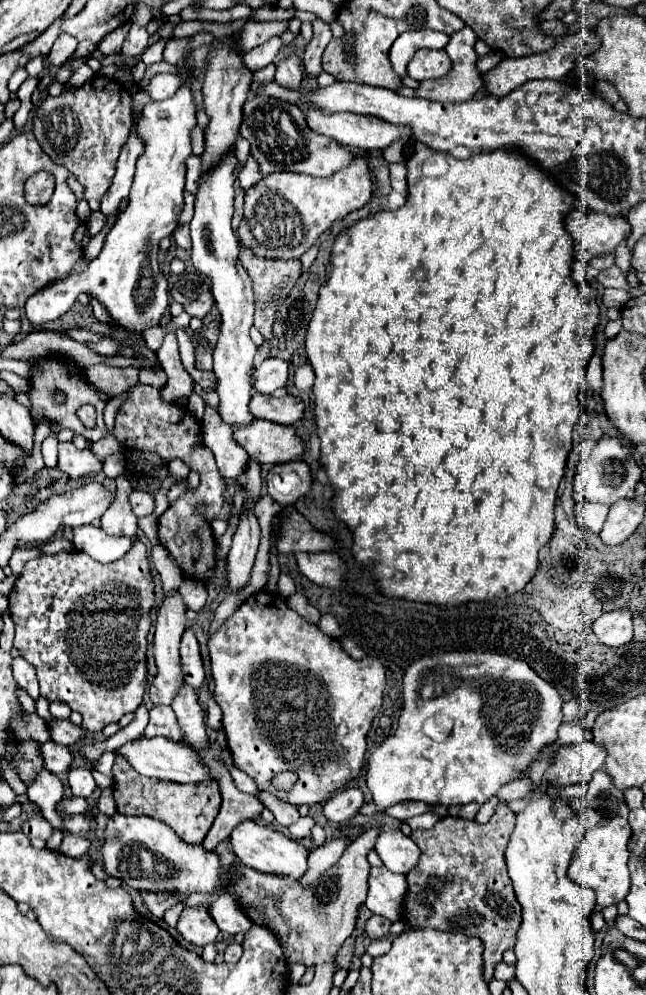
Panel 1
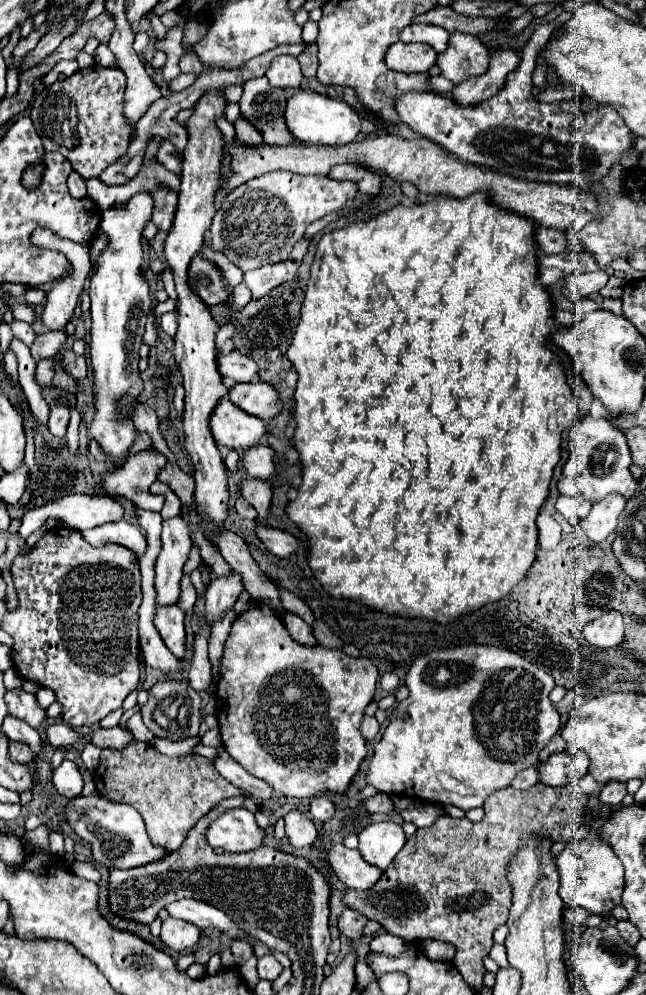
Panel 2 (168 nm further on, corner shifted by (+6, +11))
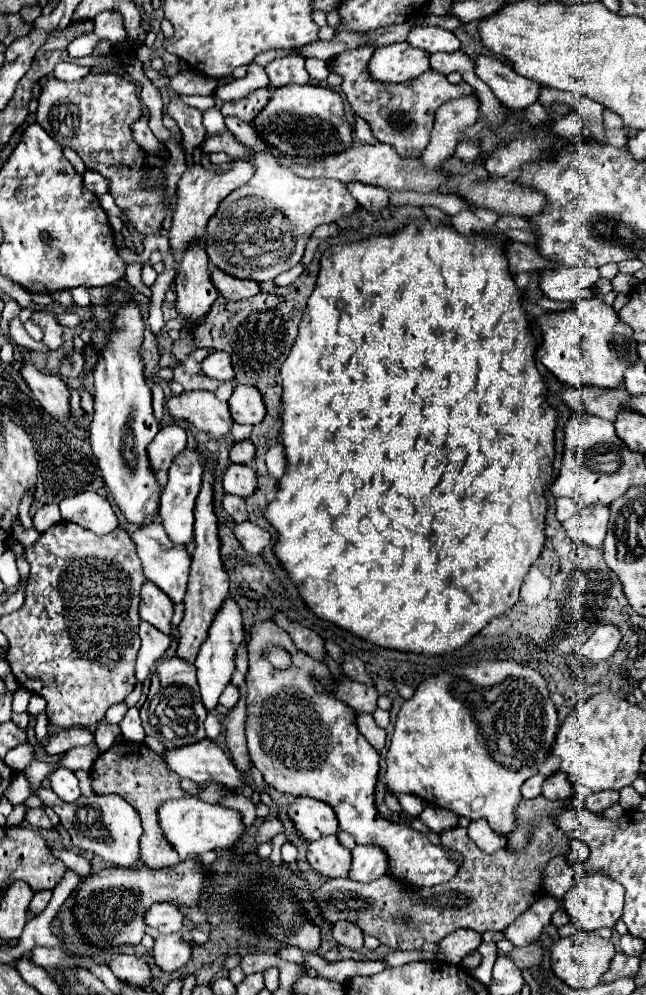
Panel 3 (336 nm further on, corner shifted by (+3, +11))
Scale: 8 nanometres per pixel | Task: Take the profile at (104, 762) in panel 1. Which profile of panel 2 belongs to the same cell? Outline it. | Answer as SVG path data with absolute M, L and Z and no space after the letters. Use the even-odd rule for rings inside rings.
M57 722L57 724L49 724L47 730L45 730L45 742L51 744L53 748L59 748L59 746L71 746L75 742L81 740L81 734L77 734L71 726L63 724L63 722Z

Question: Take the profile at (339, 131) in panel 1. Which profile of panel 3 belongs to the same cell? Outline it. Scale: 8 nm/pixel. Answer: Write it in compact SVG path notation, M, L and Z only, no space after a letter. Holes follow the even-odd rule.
M282 86L272 92L268 106L254 120L256 132L278 150L294 156L324 156L352 146L352 124L344 116L344 100L332 88Z

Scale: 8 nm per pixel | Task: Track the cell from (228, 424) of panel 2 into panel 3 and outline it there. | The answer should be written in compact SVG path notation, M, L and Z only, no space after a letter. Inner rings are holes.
M194 390L172 396L168 400L168 412L176 420L188 420L210 438L224 438L234 426L228 404L220 402L208 390Z

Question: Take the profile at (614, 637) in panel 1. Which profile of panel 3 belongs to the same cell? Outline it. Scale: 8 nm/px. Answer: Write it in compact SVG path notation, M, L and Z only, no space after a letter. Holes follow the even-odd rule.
M600 624L596 632L580 646L580 654L594 662L608 660L616 652L620 642L622 642L622 634L614 624Z

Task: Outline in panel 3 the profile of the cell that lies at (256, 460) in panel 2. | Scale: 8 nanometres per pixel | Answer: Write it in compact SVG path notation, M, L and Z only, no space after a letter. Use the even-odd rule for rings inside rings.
M250 440L236 442L230 450L230 460L234 464L252 464L256 458L256 446Z

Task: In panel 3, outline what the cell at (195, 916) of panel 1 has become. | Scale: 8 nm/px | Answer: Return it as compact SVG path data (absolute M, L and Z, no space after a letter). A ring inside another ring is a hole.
M172 932L166 936L160 934L156 938L154 958L162 970L166 970L166 972L178 970L190 960L190 956L192 956L192 944L186 942L180 932Z

